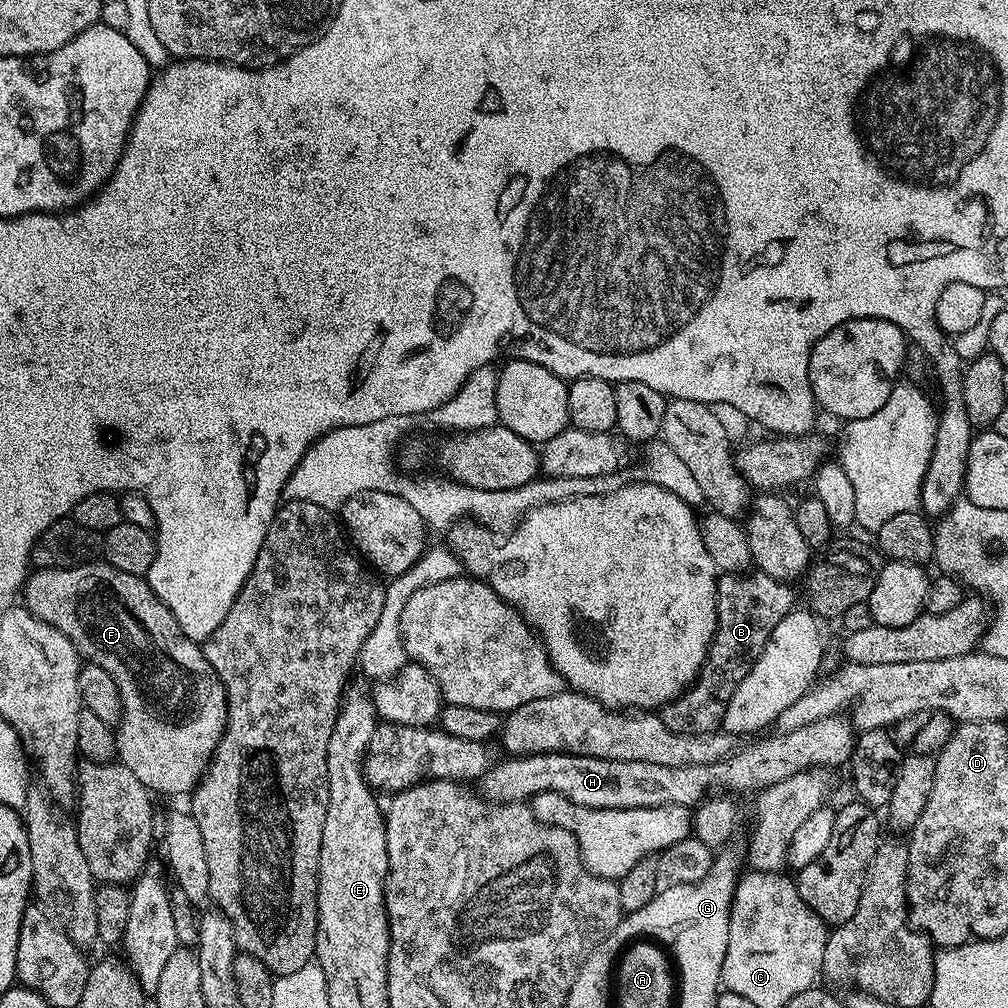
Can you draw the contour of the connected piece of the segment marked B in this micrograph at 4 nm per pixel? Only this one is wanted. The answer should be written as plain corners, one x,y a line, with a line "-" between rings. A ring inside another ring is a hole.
759,570
747,574
724,574
716,581
716,632
708,647
708,657
695,680
672,701
659,709
658,715
670,730
678,734
702,735
721,727
724,706
734,690
750,674
752,664
762,654
774,626
797,607
791,583
770,578

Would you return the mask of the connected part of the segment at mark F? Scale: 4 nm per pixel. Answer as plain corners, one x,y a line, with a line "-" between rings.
107,562
92,563
75,564
73,568
36,568
24,581
23,607
28,608
35,616
42,618
44,622
54,626
62,634
66,634
66,638
70,638
70,642
74,642
81,657
102,666
102,670
106,670
106,674
110,674
110,678
114,678
114,682
118,682
118,694
122,694
122,710
124,711
120,723
115,729
116,754
119,762
124,764
152,794
161,792
164,796
180,796
183,792
184,795
191,793
192,789
199,784
209,760
216,753
218,742
223,738
224,728
228,725
228,699
224,693
222,682
216,677
216,671
210,666
210,662
206,662
203,647
197,641
186,638
186,634
182,634
174,614
170,614
167,606
154,594
154,590
149,586
145,577
126,574
126,570
118,570
113,564

